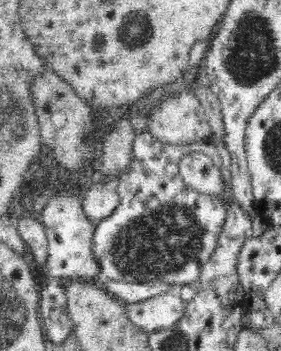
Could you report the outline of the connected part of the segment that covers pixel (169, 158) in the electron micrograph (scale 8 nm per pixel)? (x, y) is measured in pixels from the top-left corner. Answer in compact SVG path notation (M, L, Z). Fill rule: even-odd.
M147 130L134 135L131 147L131 158L126 169L118 176L118 193L121 204L109 216L101 220L95 232L95 247L102 269L102 279L125 280L147 283L155 281L178 288L182 285L197 283L202 267L216 250L219 236L223 230L226 213L221 198L201 194L198 190L185 184L180 173L181 159L193 150L202 152L221 167L221 157L211 140L203 143L173 146L161 142Z

